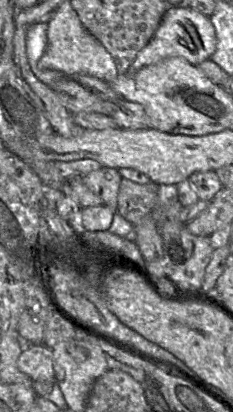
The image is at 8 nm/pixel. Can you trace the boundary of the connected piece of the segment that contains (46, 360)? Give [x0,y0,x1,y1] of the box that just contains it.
[18,344,55,382]

